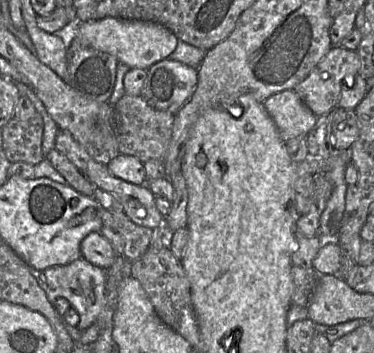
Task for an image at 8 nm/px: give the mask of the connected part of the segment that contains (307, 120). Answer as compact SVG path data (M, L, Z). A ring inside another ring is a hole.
M294 89L275 93L263 104L286 143L300 135L307 135L318 118Z

